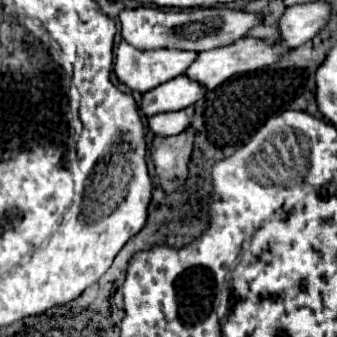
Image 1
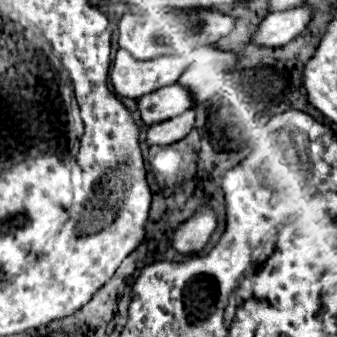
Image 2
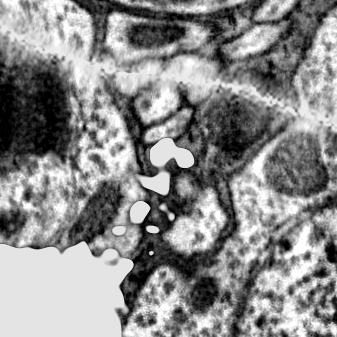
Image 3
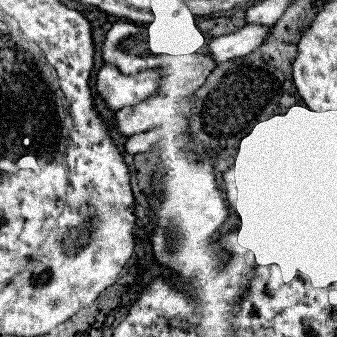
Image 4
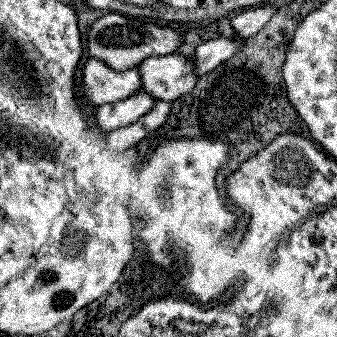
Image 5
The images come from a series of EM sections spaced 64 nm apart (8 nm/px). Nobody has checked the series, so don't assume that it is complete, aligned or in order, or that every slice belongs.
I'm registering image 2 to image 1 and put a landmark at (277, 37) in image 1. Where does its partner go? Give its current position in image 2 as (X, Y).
(274, 32)

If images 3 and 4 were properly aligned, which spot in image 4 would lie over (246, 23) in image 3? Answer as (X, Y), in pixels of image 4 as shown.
(250, 18)

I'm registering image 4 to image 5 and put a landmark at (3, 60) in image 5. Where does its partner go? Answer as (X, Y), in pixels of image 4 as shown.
(11, 70)

